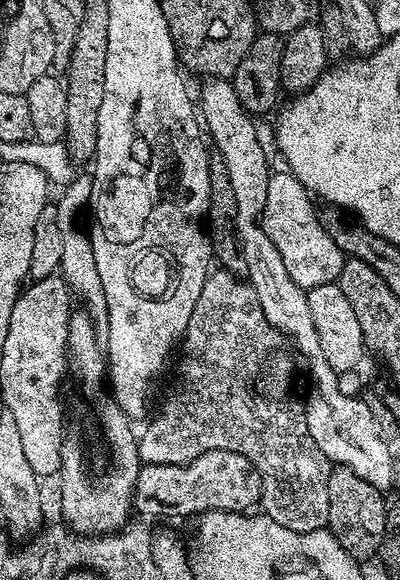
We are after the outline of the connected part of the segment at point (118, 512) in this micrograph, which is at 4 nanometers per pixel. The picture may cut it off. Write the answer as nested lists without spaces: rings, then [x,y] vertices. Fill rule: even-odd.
[[[73,308],[70,319],[68,320],[68,355],[67,364],[76,373],[81,373],[80,389],[84,392],[86,400],[92,404],[92,409],[96,412],[96,417],[100,420],[102,429],[105,433],[104,439],[110,447],[112,457],[108,463],[108,470],[99,479],[94,479],[88,474],[88,469],[84,466],[84,441],[78,434],[72,431],[65,432],[64,442],[62,443],[62,463],[58,474],[60,481],[60,513],[63,524],[67,525],[73,533],[82,533],[85,535],[103,535],[111,533],[117,529],[124,528],[129,524],[130,518],[134,513],[134,498],[136,495],[136,484],[140,474],[140,446],[138,444],[137,434],[132,434],[133,422],[127,415],[120,410],[118,403],[113,401],[109,390],[106,388],[106,374],[108,372],[108,362],[106,360],[106,349],[102,344],[101,334],[88,314],[87,308]]]

